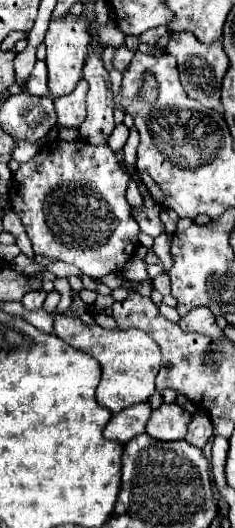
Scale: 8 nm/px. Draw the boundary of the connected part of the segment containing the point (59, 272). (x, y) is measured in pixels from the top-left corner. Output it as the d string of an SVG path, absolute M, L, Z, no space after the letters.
M55 260L45 266L46 270L55 276L62 278L62 277L69 277L71 275L76 275L78 277L81 277L83 274L82 272L76 268L73 267L72 264L65 263L60 260Z

